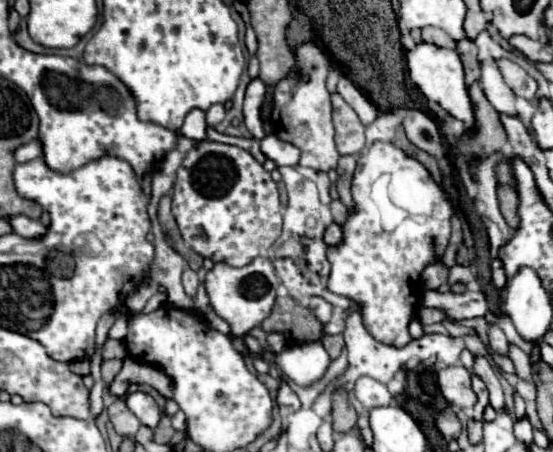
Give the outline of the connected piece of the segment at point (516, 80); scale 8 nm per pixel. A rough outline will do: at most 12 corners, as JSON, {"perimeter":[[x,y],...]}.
{"perimeter":[[497,59],[507,87],[527,101],[537,81],[517,63]]}

